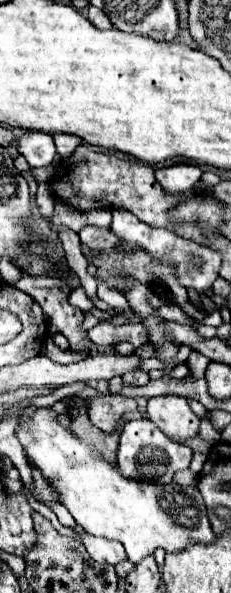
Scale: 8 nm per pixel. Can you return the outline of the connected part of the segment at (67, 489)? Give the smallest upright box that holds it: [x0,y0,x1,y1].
[17,408,215,564]

